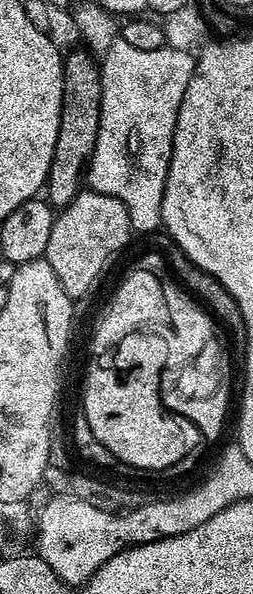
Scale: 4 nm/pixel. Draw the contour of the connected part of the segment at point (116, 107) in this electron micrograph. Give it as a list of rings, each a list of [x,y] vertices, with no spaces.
[[[120,37],[104,53],[100,131],[84,179],[89,190],[116,197],[125,205],[135,232],[162,227],[164,185],[172,157],[176,117],[180,101],[184,101],[184,89],[192,81],[195,62],[189,51],[169,46],[135,49]]]

